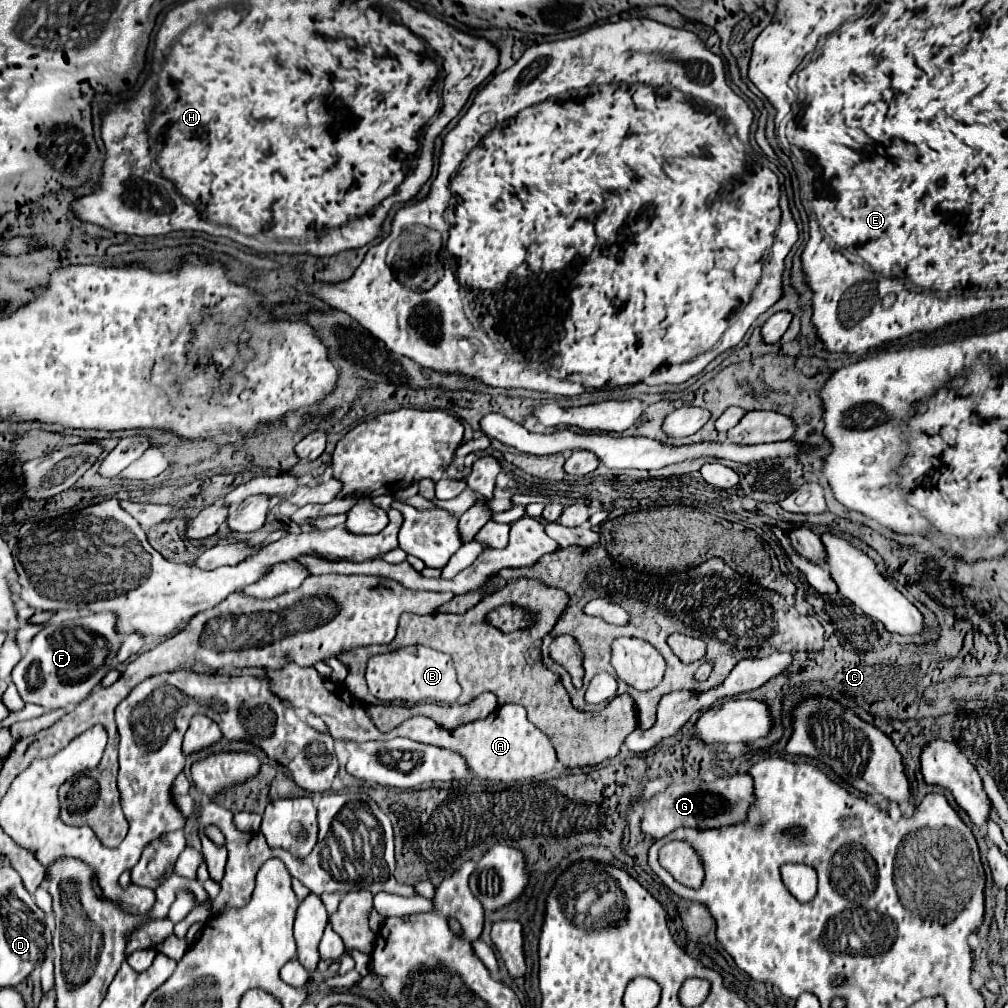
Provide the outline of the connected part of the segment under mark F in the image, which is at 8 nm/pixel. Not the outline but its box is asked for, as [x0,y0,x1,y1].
[11,613,121,711]

